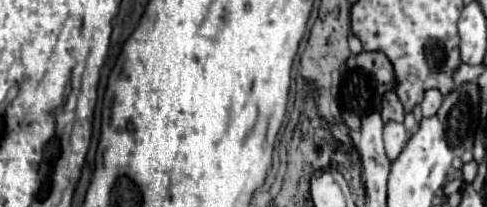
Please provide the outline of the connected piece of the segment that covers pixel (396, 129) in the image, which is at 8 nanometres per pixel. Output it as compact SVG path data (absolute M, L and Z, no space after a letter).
M397 122L385 124L383 142L385 142L387 158L393 162L393 160L403 152L403 148L405 148L405 144L407 144L407 132L405 132L403 124L397 124Z

